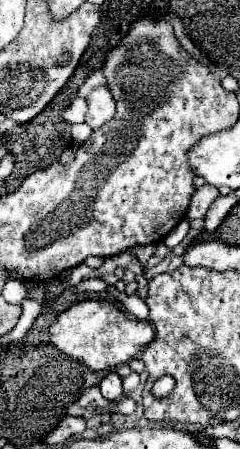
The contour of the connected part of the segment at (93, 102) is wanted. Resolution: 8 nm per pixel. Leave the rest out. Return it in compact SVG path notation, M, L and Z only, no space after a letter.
M95 87L87 97L87 115L85 115L85 123L91 129L99 129L103 123L111 121L113 113L115 113L115 101L109 93L107 87Z

